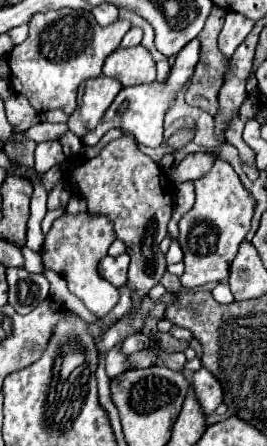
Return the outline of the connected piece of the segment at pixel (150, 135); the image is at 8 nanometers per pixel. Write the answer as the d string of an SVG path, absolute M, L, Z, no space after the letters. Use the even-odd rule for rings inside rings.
M193 39L189 41L177 55L173 67L171 67L171 73L169 73L169 79L167 81L153 81L153 83L141 83L141 85L133 85L133 87L123 87L119 91L119 95L115 97L115 101L111 103L109 111L105 113L105 117L99 121L97 129L87 133L85 137L81 137L81 141L85 145L97 145L99 139L113 127L117 129L123 129L123 131L131 131L135 135L135 139L141 143L141 145L147 145L147 147L159 147L161 145L161 127L163 127L163 117L167 113L167 109L173 105L179 89L187 83L187 79L193 75L193 69L199 61L199 41Z

